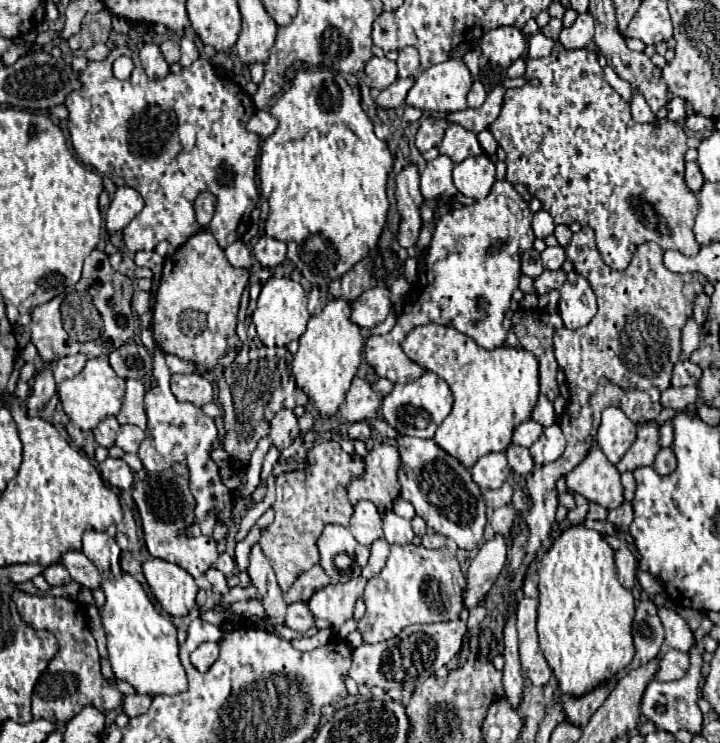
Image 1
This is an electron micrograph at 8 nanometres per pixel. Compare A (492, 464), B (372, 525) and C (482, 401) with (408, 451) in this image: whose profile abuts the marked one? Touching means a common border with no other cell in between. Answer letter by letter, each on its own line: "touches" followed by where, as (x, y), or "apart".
A: touches (475, 482)
B: apart
C: touches (450, 454)

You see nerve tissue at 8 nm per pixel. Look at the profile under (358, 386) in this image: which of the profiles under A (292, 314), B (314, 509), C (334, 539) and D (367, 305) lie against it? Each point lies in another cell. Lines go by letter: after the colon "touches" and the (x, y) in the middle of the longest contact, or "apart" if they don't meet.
A: apart
B: apart
C: apart
D: apart

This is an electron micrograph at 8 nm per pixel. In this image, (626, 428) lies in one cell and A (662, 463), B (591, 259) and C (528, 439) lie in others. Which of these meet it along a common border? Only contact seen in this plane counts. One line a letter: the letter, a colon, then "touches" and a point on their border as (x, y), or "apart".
A: apart
B: touches (598, 424)
C: apart

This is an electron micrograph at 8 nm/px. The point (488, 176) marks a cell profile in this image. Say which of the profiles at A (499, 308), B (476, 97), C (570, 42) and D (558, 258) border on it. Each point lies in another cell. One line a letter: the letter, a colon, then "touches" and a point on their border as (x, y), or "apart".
A: touches (489, 192)
B: apart
C: apart
D: apart

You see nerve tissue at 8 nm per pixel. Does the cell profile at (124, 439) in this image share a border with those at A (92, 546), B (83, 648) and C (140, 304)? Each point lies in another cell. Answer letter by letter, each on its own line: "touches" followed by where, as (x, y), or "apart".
A: apart
B: apart
C: apart

